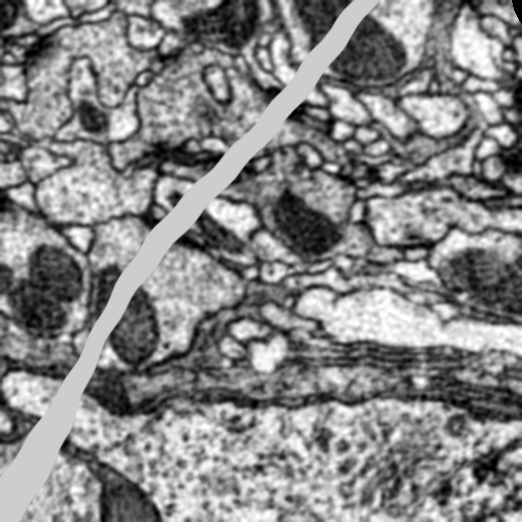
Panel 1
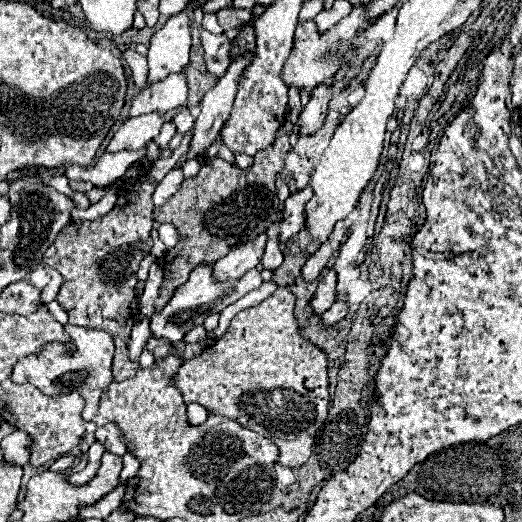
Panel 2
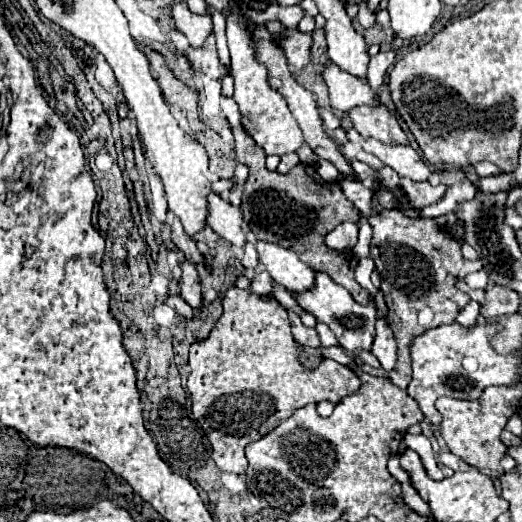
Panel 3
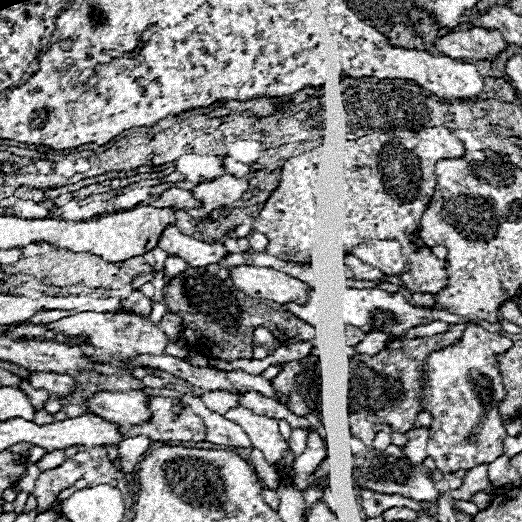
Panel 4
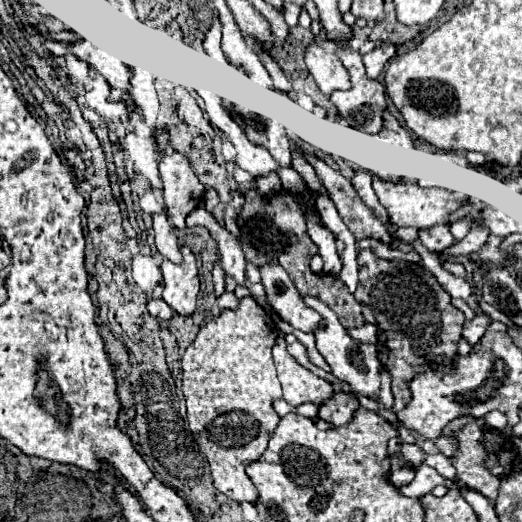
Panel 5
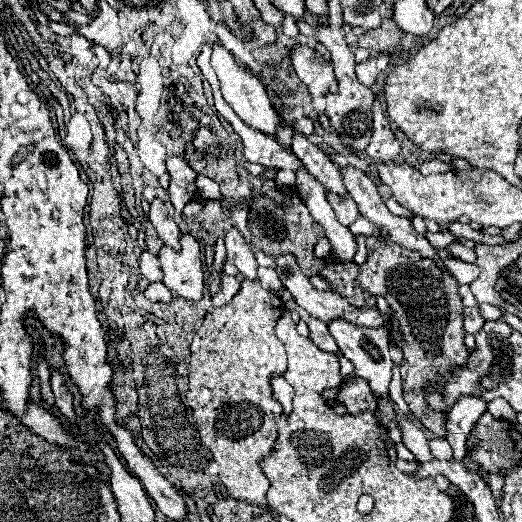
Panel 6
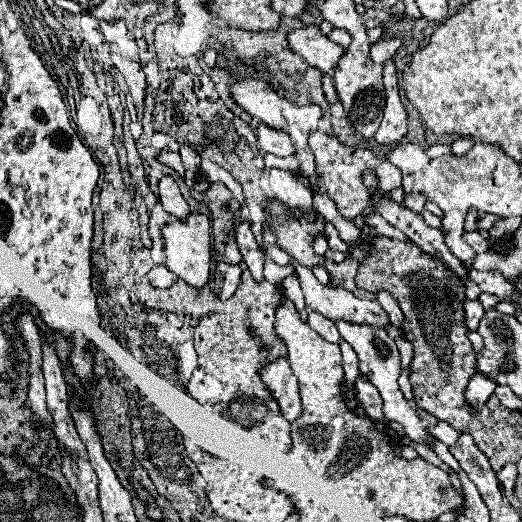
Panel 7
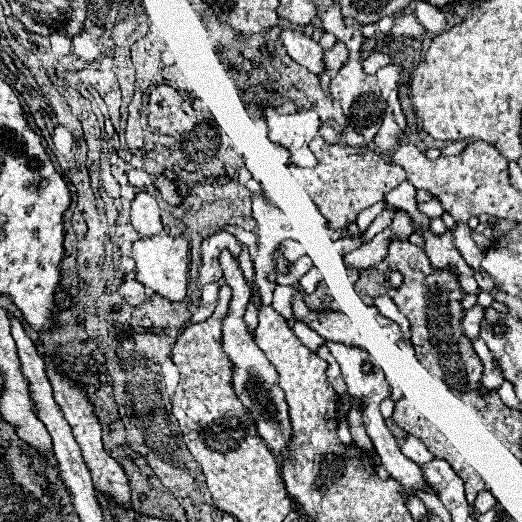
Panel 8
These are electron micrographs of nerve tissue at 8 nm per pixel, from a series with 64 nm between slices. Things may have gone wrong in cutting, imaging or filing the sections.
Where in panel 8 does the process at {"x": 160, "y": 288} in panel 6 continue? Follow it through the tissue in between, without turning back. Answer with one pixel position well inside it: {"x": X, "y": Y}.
{"x": 131, "y": 291}

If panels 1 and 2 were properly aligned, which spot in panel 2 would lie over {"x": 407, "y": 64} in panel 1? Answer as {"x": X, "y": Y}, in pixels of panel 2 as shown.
{"x": 109, "y": 67}

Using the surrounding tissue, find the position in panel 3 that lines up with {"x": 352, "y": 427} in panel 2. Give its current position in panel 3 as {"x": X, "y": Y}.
{"x": 169, "y": 427}

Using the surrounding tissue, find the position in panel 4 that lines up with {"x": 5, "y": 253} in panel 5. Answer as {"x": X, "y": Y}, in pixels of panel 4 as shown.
{"x": 118, "y": 46}

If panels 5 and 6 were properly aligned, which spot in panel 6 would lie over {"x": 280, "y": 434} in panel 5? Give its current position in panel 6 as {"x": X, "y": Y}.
{"x": 288, "y": 419}

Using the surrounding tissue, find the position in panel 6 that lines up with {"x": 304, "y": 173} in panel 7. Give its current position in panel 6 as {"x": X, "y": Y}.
{"x": 295, "y": 185}

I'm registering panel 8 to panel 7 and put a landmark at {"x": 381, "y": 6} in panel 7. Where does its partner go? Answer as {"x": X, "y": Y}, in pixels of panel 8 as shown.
{"x": 377, "y": 18}

